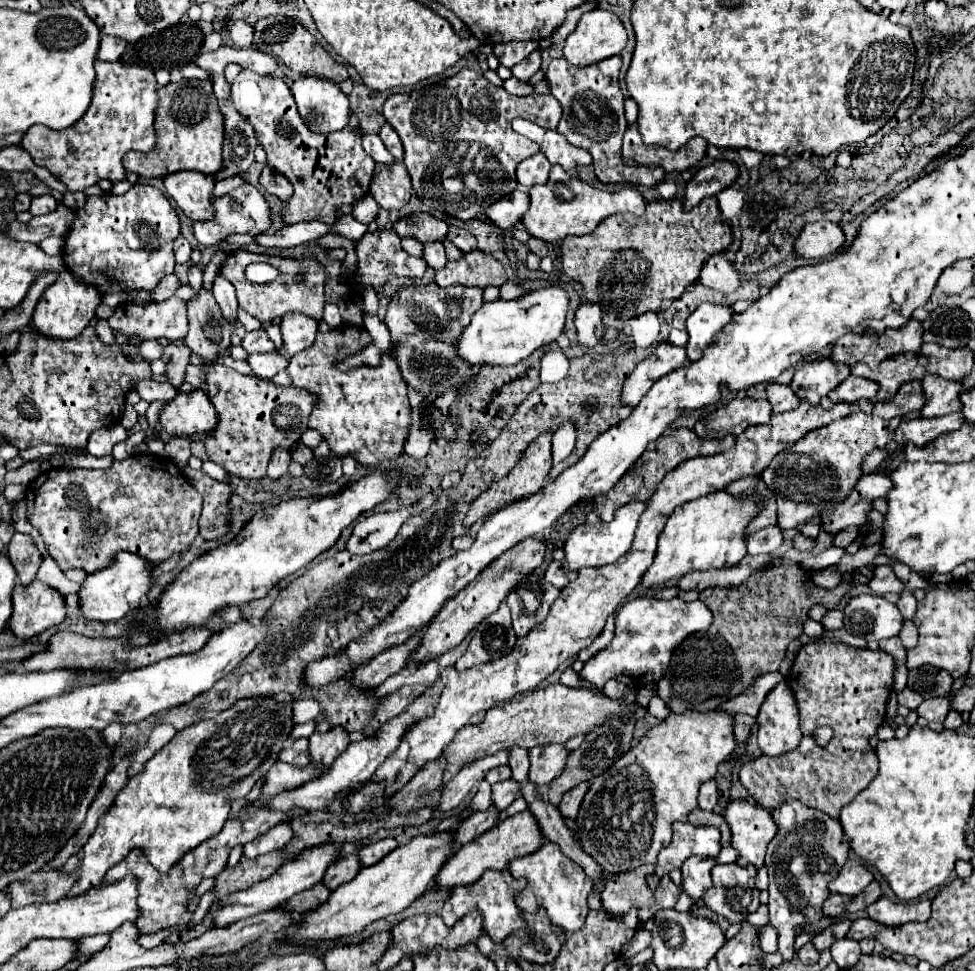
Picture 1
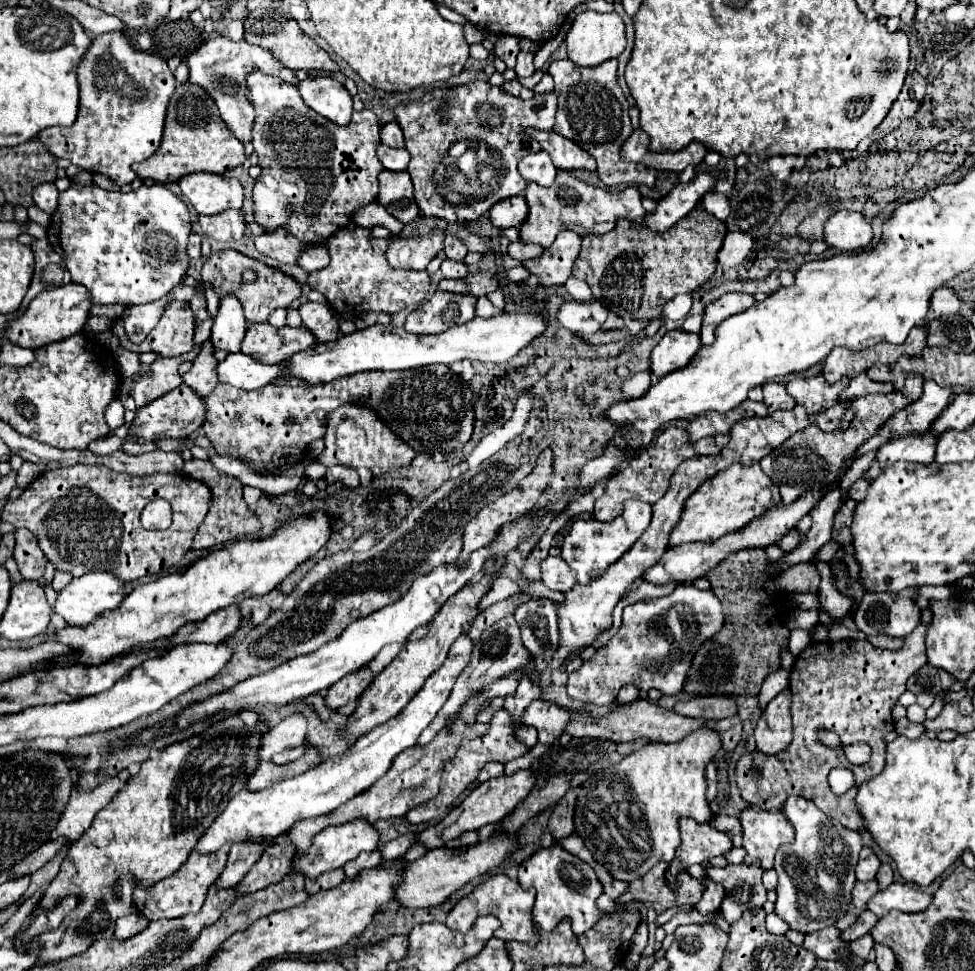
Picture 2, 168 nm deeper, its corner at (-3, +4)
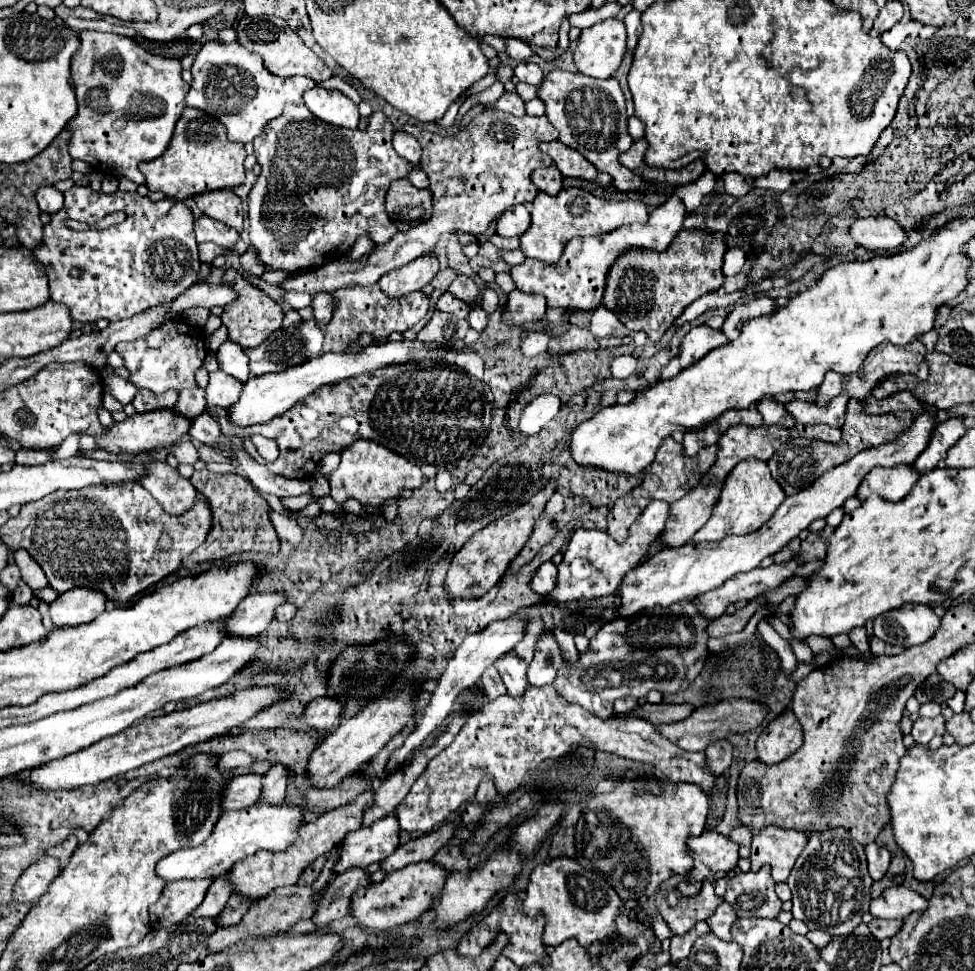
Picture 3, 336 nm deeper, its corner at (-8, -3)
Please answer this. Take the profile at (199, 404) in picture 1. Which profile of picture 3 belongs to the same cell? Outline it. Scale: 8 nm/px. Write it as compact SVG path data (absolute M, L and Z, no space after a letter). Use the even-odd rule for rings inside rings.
M157 409L149 413L135 413L127 417L123 423L115 423L109 427L109 431L103 437L97 437L97 445L103 451L111 453L139 453L139 449L155 449L155 445L171 445L171 441L177 441L183 437L183 433L189 433L191 417L175 417L173 409Z

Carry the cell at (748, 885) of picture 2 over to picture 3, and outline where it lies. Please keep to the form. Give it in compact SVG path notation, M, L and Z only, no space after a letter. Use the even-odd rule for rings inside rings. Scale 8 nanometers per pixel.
M761 867L757 873L737 873L715 881L715 893L729 901L737 917L767 917L773 919L781 911L781 901L775 895L771 867Z

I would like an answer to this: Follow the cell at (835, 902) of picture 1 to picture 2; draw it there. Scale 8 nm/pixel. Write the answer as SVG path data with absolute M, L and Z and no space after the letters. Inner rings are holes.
M868 880L868 882L856 882L852 890L852 904L856 908L866 908L866 902L878 892L878 880Z

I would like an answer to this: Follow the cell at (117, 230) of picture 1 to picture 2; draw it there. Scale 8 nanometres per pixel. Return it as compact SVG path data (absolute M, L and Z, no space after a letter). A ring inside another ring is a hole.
M72 184L68 190L60 192L58 208L52 214L48 226L48 242L62 256L72 282L82 284L90 292L90 300L94 306L112 306L120 304L124 308L152 302L154 298L162 298L168 294L182 278L190 266L188 258L188 236L192 234L192 222L188 206L170 192L164 184L140 186L130 192L108 192L92 186Z

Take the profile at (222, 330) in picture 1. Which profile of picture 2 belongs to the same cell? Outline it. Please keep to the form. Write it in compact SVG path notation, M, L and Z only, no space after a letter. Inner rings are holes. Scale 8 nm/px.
M204 342L202 352L194 358L194 366L188 374L182 376L182 382L192 388L200 398L206 398L214 386L218 384L218 378L214 378L214 366L216 366L216 358L214 358L214 348L210 346L210 342Z

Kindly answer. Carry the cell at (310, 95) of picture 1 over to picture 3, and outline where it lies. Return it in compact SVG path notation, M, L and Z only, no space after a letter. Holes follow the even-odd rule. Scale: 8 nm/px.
M313 87L303 95L303 99L305 99L305 105L309 107L309 111L315 117L319 117L321 121L337 125L337 127L357 129L357 125L359 125L357 105L341 91Z

